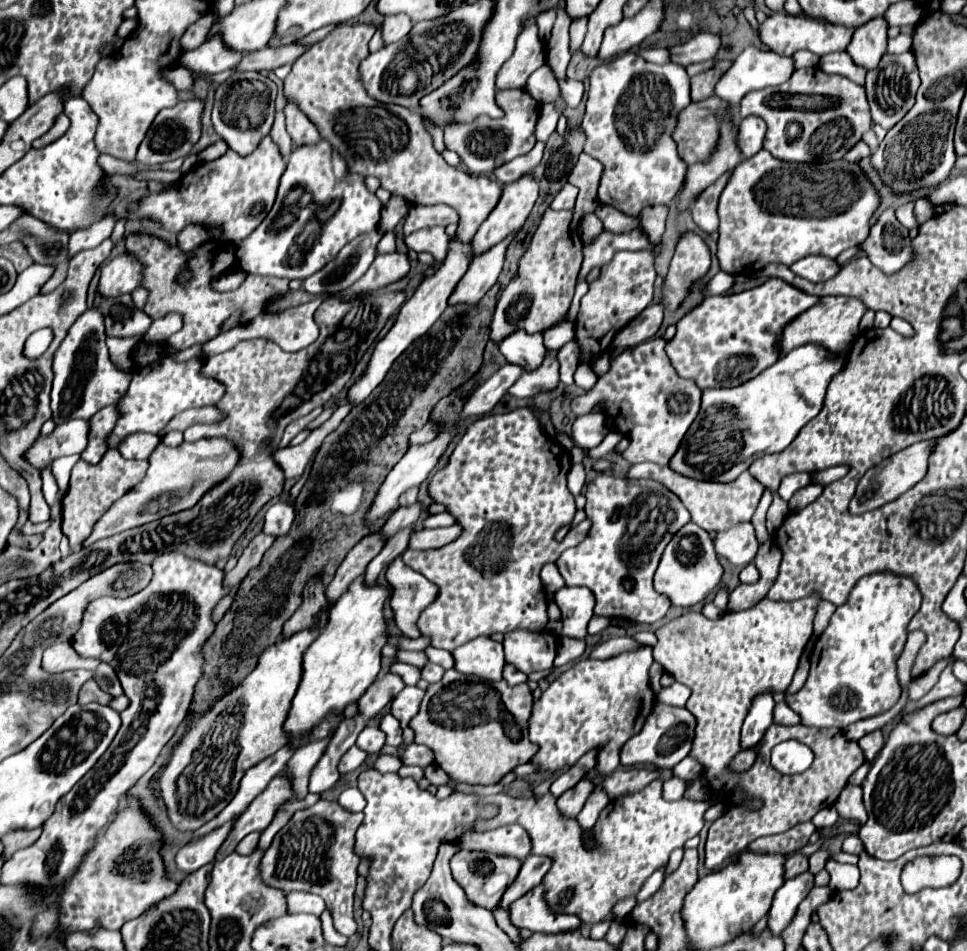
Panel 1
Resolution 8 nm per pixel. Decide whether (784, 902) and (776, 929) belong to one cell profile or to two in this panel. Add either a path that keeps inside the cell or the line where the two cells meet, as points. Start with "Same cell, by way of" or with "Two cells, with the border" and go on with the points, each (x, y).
Same cell, by way of (780, 916)

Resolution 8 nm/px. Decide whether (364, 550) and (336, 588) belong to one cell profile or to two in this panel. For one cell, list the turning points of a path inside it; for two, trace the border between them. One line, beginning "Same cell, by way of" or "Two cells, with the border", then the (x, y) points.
Same cell, by way of (337, 581)

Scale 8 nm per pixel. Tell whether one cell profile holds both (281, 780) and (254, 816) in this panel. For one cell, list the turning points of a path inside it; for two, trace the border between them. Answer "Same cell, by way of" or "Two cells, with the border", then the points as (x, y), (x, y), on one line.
Same cell, by way of (269, 798)

